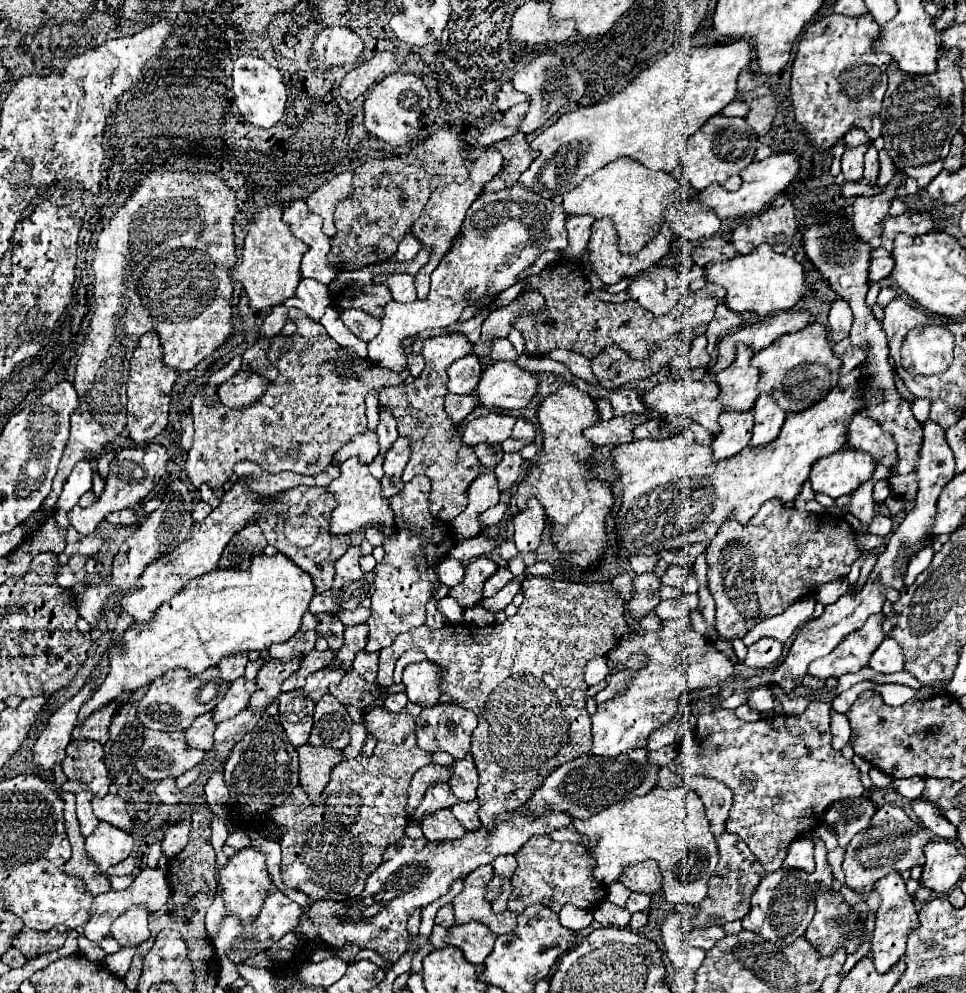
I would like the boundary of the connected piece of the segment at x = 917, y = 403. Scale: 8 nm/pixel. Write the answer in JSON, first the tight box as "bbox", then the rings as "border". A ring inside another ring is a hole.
{"bbox":[912,399,930,423],"border":[[[914,399],[912,401],[912,413],[916,419],[920,419],[920,423],[924,423],[928,419],[928,411],[930,411],[928,399]]]}

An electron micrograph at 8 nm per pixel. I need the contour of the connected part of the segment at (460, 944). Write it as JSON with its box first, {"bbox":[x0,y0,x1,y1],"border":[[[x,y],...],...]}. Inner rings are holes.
{"bbox":[446,921,496,965],"border":[[[478,921],[454,925],[446,937],[446,943],[462,949],[464,957],[474,965],[484,963],[484,959],[494,949],[494,941],[496,941],[496,935],[488,931],[484,923],[478,923]]]}

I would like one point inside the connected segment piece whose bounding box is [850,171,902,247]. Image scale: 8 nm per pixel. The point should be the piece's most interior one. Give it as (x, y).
(869, 213)

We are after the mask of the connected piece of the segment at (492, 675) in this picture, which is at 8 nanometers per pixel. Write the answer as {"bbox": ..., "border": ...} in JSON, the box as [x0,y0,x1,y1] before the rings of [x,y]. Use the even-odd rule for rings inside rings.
{"bbox":[378,577,628,831],"border":[[[528,577],[524,583],[522,583],[522,589],[524,589],[524,603],[518,607],[518,613],[514,617],[508,617],[504,623],[492,623],[492,625],[484,625],[484,627],[478,627],[478,625],[470,625],[470,623],[456,623],[456,625],[446,625],[442,629],[428,629],[426,625],[422,627],[416,627],[414,631],[406,631],[406,633],[400,633],[394,643],[390,647],[386,647],[380,651],[380,669],[378,669],[378,685],[381,688],[388,688],[394,684],[393,671],[395,663],[398,658],[408,651],[408,649],[422,649],[428,657],[428,661],[432,663],[438,663],[442,665],[446,671],[442,673],[442,683],[440,683],[440,689],[442,693],[450,695],[454,703],[458,703],[460,707],[466,707],[470,711],[476,713],[478,717],[478,727],[472,731],[472,757],[474,757],[474,763],[476,763],[476,769],[478,769],[478,775],[480,775],[480,781],[478,781],[478,803],[480,803],[480,809],[478,809],[478,815],[480,815],[480,821],[482,825],[492,831],[494,829],[494,815],[496,813],[502,813],[502,811],[516,811],[518,807],[522,807],[528,799],[530,799],[530,793],[542,785],[542,781],[550,775],[550,771],[558,769],[562,763],[568,763],[572,759],[576,759],[578,755],[582,753],[590,753],[590,747],[592,747],[592,739],[590,739],[590,715],[586,711],[586,691],[588,691],[588,685],[586,681],[582,679],[582,669],[586,667],[586,663],[594,657],[604,657],[606,651],[610,651],[610,647],[614,647],[614,643],[618,643],[618,639],[622,639],[626,633],[628,633],[628,619],[626,619],[626,611],[624,611],[624,601],[620,597],[620,593],[616,593],[616,589],[612,587],[612,583],[592,583],[592,585],[582,585],[582,583],[570,583],[570,581],[558,581],[558,579],[550,579],[550,577]]]}

